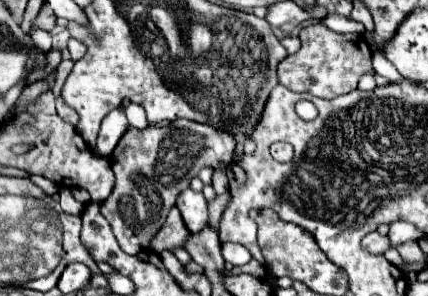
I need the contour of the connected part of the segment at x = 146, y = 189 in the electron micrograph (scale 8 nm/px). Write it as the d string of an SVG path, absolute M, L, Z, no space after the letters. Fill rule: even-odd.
M178 119L164 127L148 125L146 129L128 125L110 157L116 177L114 191L100 205L100 213L108 219L118 245L128 255L138 255L142 249L150 249L154 235L176 205L178 193L190 185L202 167L226 169L232 163L234 147L236 143L232 135L188 119Z

